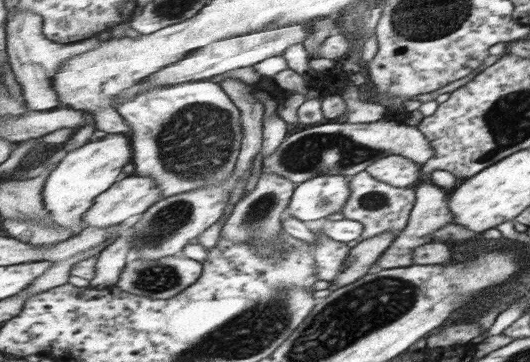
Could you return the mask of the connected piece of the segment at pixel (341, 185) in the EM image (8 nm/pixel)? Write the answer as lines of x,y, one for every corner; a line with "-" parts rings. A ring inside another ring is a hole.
321,174
301,183
292,196
288,214
309,222
342,212
352,198
352,186
347,176

